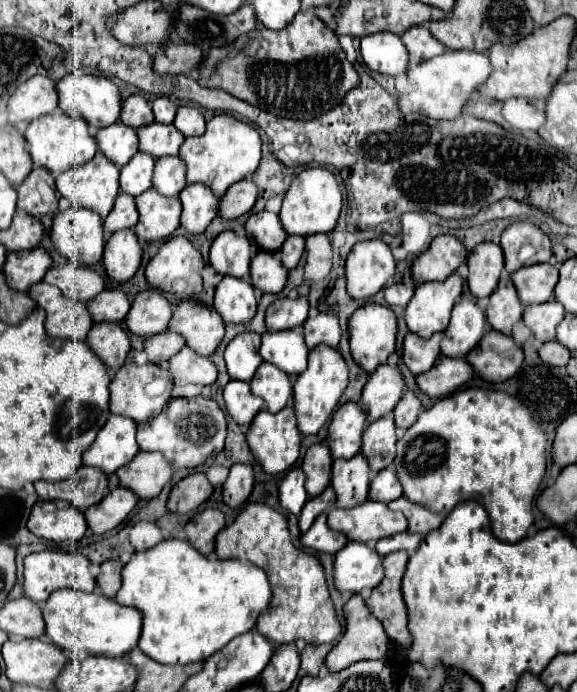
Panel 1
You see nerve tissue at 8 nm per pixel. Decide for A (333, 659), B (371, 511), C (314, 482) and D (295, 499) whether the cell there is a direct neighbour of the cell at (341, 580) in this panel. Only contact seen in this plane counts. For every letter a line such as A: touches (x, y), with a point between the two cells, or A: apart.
A: touches (354, 594)
B: touches (361, 542)
C: apart
D: apart

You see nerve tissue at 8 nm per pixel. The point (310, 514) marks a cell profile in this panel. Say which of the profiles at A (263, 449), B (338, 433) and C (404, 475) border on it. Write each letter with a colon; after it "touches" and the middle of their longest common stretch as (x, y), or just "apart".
A: apart
B: apart
C: apart

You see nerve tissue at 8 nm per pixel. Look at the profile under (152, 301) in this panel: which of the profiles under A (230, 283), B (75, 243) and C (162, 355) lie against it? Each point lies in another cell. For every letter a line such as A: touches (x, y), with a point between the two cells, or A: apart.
A: apart
B: apart
C: touches (155, 333)

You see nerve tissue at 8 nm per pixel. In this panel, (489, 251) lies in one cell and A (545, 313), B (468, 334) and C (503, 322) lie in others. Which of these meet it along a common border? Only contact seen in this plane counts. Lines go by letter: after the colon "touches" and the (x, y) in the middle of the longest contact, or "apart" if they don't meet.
A: apart
B: touches (471, 295)
C: touches (496, 287)

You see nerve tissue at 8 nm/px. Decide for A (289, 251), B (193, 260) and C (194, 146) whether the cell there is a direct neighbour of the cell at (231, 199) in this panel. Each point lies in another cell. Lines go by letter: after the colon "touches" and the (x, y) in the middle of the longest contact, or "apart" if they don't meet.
A: apart
B: apart
C: touches (232, 184)

